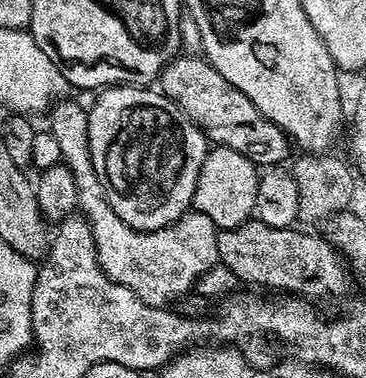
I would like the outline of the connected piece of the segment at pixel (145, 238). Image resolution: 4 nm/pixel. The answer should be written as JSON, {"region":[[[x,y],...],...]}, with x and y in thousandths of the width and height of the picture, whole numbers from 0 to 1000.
{"region":[[[164,267],[139,286],[137,344],[148,373],[158,373],[169,429],[202,458],[202,489],[213,500],[208,534],[216,566],[246,595],[257,627],[268,701],[301,743],[344,754],[402,812],[456,815],[459,802],[500,786],[536,757],[541,733],[601,693],[596,669],[596,603],[563,563],[530,553],[497,571],[481,590],[418,611],[372,611],[311,553],[301,553],[295,524],[284,519],[287,489],[257,458],[257,426],[246,415],[246,352],[240,349],[240,296],[208,272]]]}

